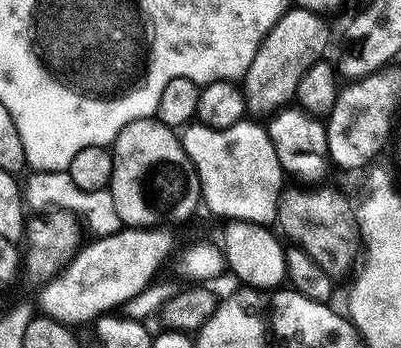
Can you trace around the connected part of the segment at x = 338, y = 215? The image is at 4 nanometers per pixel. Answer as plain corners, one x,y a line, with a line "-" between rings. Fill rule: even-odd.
293,185
286,186
282,190
277,202
276,226
281,227
280,234
292,246
302,247
311,257
315,257
315,262
323,265
327,273
334,277
340,275
348,276
351,268
359,257
359,236
357,234
357,212
352,202
348,203
339,192
333,187
321,187
325,185

